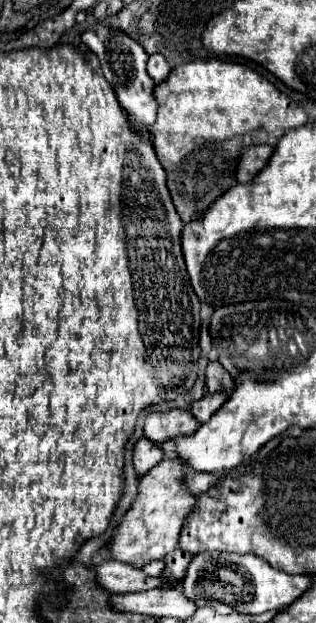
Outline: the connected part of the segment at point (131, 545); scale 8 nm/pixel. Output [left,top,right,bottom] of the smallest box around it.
[107,460,195,568]

